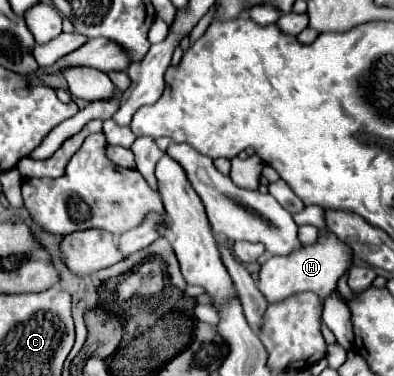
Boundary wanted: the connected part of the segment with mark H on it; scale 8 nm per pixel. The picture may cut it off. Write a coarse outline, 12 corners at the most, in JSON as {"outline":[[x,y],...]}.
{"outline":[[332,232],[272,256],[258,288],[268,302],[314,292],[324,304],[354,264]]}

